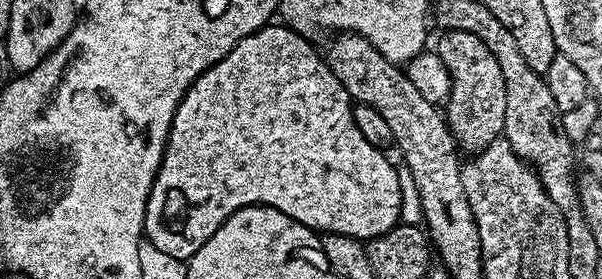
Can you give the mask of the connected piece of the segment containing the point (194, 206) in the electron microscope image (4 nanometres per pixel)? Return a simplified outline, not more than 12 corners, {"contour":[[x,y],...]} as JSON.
{"contour":[[270,23],[183,95],[144,236],[188,262],[266,205],[370,242],[398,166]]}

